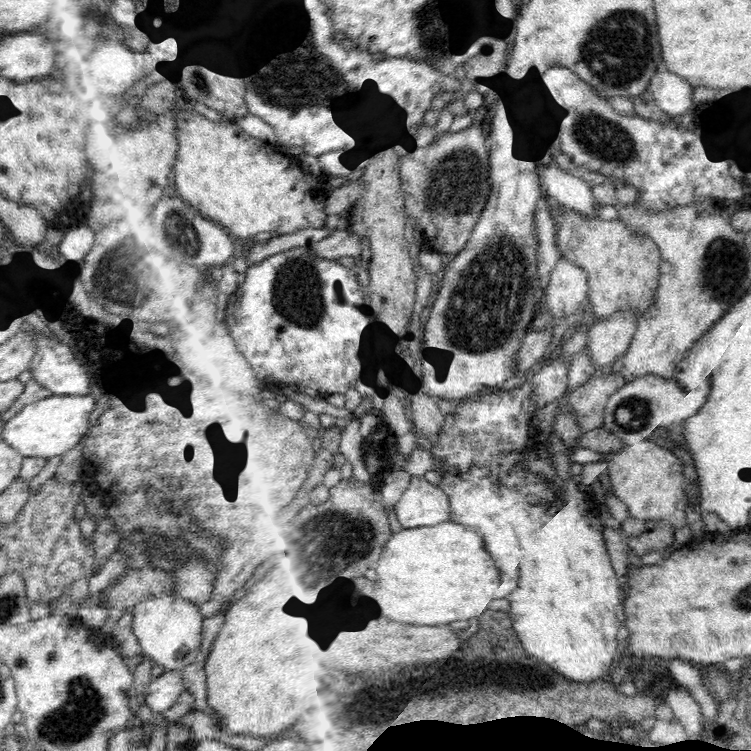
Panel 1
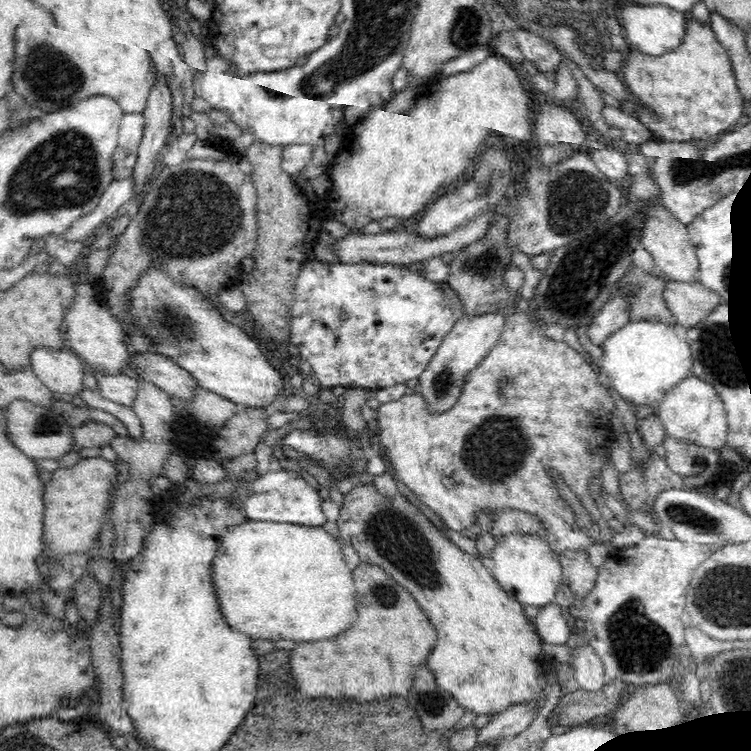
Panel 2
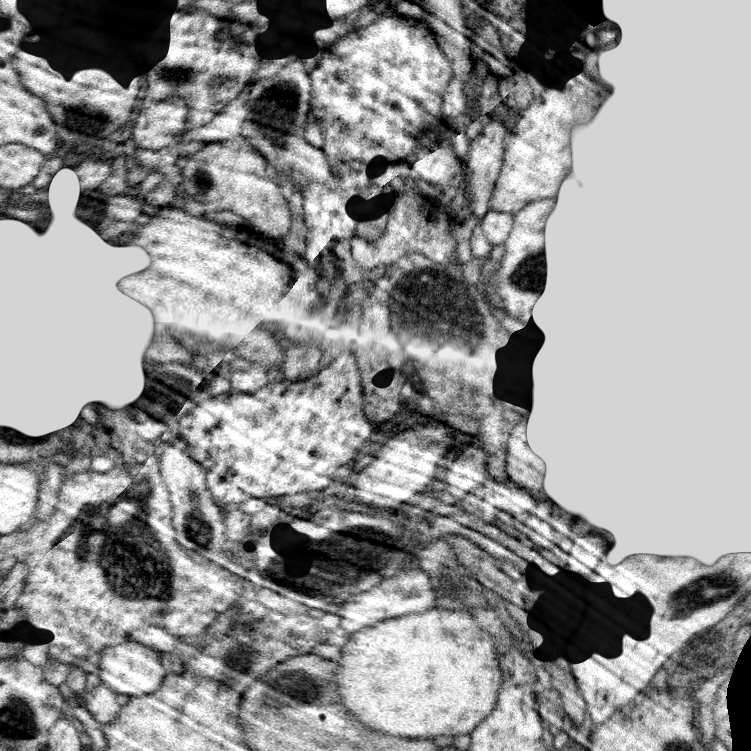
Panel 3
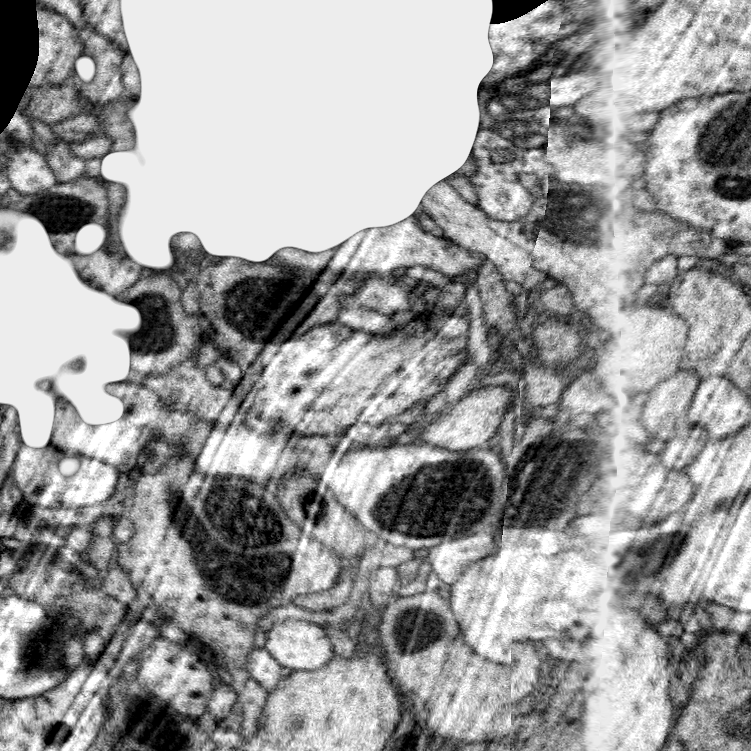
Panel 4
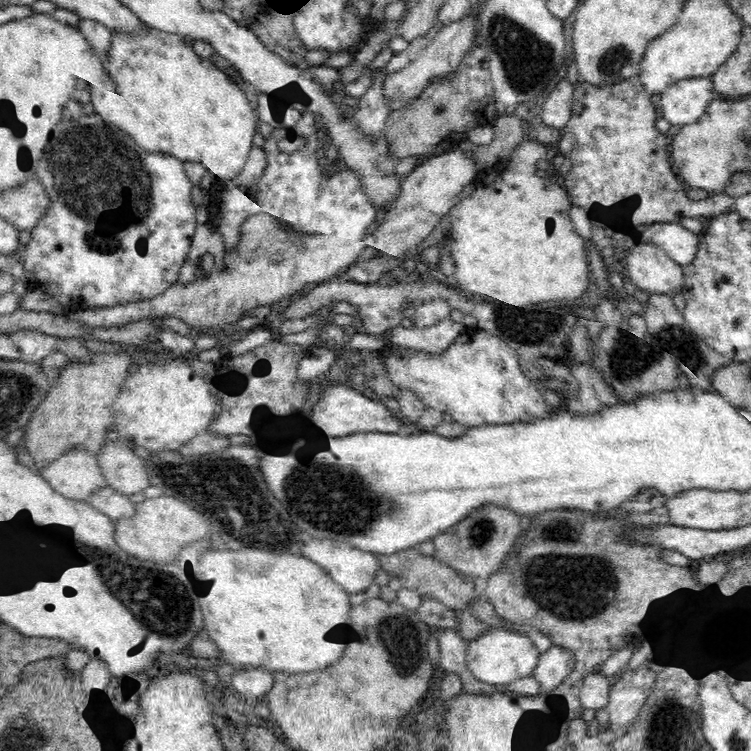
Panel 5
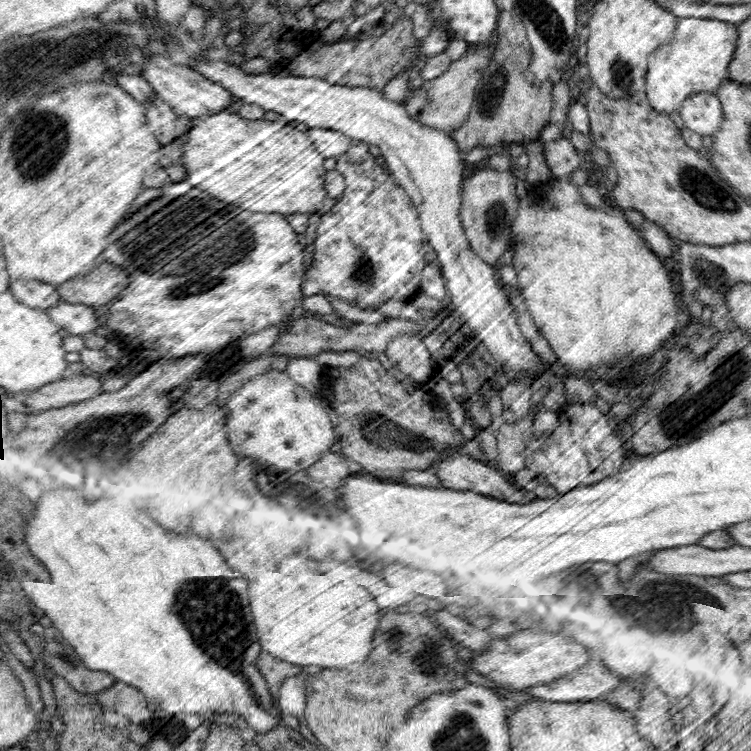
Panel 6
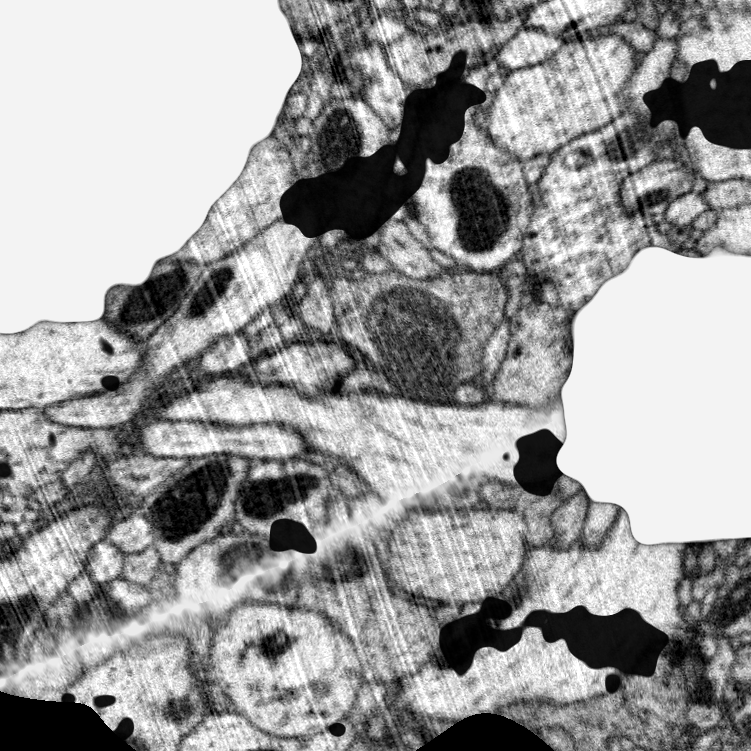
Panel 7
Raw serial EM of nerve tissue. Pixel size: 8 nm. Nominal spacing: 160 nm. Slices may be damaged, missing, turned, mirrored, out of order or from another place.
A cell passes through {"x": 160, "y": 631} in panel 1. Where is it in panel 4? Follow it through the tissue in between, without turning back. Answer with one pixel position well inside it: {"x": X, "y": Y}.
{"x": 303, "y": 645}

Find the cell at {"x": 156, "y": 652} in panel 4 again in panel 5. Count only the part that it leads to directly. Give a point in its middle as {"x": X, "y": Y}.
{"x": 627, "y": 694}

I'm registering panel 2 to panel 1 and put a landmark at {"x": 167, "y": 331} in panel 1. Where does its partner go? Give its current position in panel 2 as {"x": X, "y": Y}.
{"x": 528, "y": 275}

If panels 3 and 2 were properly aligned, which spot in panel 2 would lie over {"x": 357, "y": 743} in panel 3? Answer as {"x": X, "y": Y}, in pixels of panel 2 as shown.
{"x": 353, "y": 648}

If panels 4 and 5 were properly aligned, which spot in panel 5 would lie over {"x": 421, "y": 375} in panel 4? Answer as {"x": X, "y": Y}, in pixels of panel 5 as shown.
{"x": 388, "y": 368}

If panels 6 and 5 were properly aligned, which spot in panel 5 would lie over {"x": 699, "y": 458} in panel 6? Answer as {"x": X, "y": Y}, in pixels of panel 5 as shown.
{"x": 626, "y": 418}

